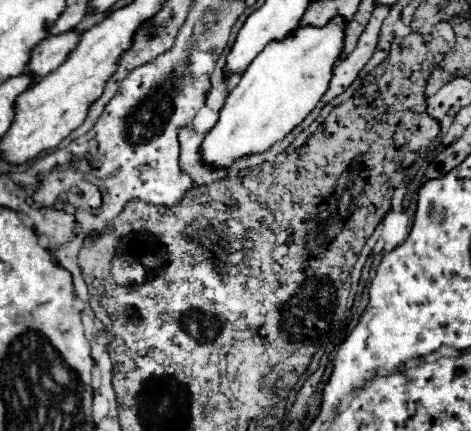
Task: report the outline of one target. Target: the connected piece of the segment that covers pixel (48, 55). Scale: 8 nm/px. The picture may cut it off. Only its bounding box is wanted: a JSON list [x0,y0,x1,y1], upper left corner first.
[25,30,79,82]

